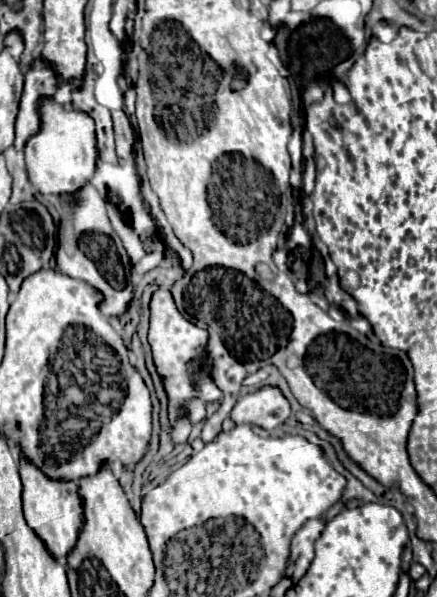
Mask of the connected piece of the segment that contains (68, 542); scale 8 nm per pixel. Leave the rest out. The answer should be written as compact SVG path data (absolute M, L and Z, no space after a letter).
M20 453L20 479L24 485L22 505L28 525L46 543L48 551L56 559L64 559L76 545L78 533L82 529L82 499L78 495L78 483L52 481L50 477L44 477L44 473L40 473L40 469L36 469L36 465L32 465L32 461L28 461L22 453Z

